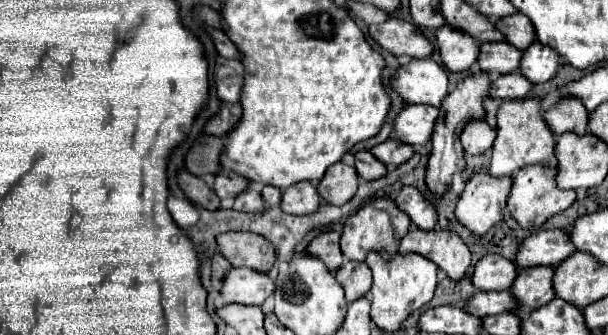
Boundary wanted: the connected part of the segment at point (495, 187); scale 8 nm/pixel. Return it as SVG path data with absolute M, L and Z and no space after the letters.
M487 171L475 173L457 201L457 221L473 235L483 237L503 219L509 191L511 177L493 179Z

